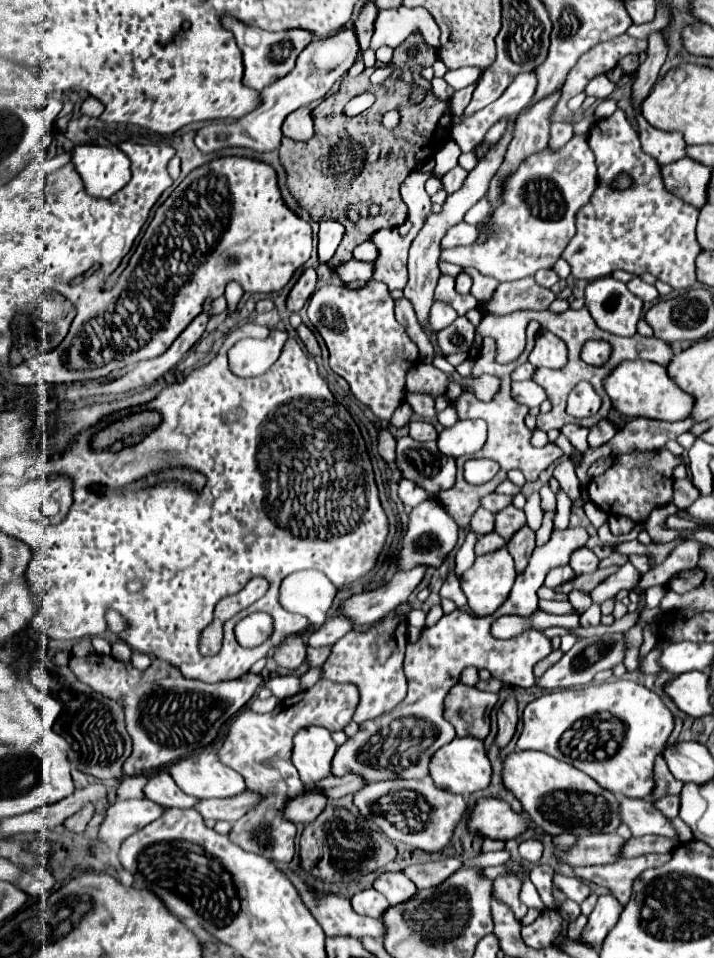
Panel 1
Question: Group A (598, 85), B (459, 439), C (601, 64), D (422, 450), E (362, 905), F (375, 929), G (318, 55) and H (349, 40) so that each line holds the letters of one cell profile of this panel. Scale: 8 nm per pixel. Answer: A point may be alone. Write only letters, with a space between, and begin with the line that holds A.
A
B
C
D
E
F
G H

